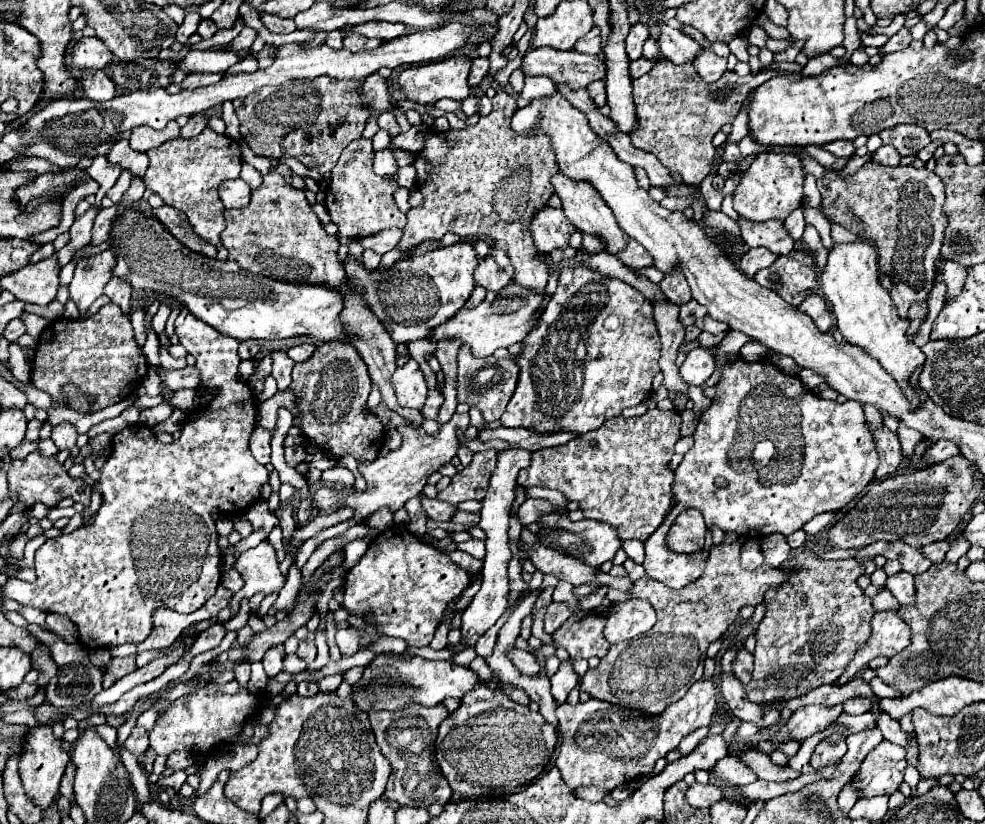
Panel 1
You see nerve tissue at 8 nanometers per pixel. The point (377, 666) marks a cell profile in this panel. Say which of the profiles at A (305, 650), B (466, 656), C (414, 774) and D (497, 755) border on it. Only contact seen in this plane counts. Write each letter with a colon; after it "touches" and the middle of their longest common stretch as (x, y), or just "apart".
A: apart
B: touches (459, 665)
C: touches (405, 707)
D: touches (480, 684)

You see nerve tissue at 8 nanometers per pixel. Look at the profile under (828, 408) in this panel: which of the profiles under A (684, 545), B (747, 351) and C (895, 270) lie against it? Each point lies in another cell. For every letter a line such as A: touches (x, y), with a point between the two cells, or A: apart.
A: touches (673, 523)
B: touches (750, 361)
C: apart

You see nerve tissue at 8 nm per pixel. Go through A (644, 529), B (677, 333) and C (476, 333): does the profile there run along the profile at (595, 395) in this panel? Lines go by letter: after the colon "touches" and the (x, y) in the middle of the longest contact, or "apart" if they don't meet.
A: touches (600, 426)
B: touches (658, 334)
C: touches (535, 327)

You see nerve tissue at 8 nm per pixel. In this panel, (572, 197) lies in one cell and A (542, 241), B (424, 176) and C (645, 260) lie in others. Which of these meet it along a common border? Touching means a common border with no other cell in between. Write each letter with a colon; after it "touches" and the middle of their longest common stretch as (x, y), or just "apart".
A: touches (568, 219)
B: touches (550, 181)
C: touches (623, 247)

